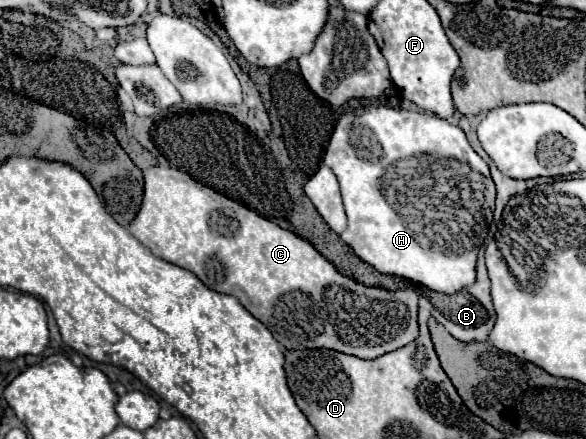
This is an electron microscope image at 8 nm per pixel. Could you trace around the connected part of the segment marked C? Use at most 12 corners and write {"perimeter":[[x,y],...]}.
{"perimeter":[[172,167],[128,231],[286,349],[376,359],[414,289],[366,289]]}

